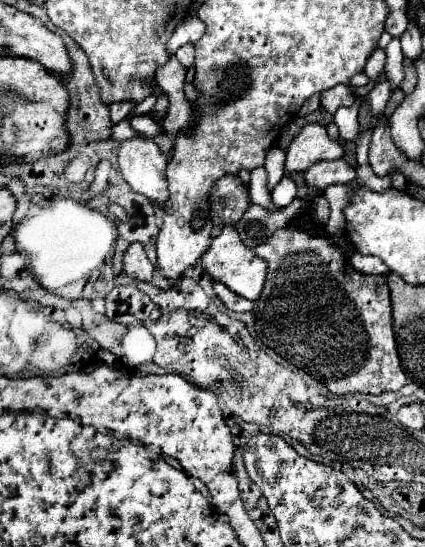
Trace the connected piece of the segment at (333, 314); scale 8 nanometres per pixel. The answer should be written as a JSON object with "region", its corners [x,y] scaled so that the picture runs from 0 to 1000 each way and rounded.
{"region":[[[680,408],[595,455],[600,466],[624,473],[633,484],[628,514],[609,547],[609,565],[600,572],[605,616],[624,634],[642,638],[671,660],[755,697],[788,722],[892,722],[901,715],[939,715],[958,700],[958,686],[944,671],[925,609],[915,510],[906,499],[859,503],[835,495],[807,459],[779,448],[784,441],[774,433],[708,419],[699,408]]]}

